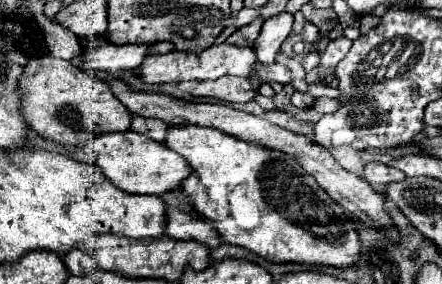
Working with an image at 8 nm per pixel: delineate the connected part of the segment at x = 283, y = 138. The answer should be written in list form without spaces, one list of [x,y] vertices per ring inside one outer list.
[[[97,74],[103,82],[107,82],[107,86],[111,88],[111,92],[115,94],[117,100],[121,100],[121,104],[131,112],[131,114],[139,114],[139,116],[147,116],[147,118],[159,118],[169,126],[175,124],[197,124],[197,126],[211,126],[217,130],[223,130],[235,138],[247,140],[247,142],[257,142],[261,146],[273,148],[273,150],[281,150],[283,154],[291,156],[293,160],[297,160],[307,174],[311,174],[313,178],[317,178],[319,186],[353,218],[375,226],[375,228],[393,228],[391,218],[385,214],[383,210],[383,200],[377,196],[377,192],[369,186],[367,180],[347,172],[333,156],[327,148],[311,142],[309,138],[303,138],[301,134],[283,130],[275,124],[269,124],[261,118],[255,118],[251,114],[243,114],[239,110],[233,110],[231,106],[225,104],[203,104],[203,102],[185,102],[167,94],[159,94],[159,92],[141,92],[141,90],[133,90],[125,80],[111,76],[111,74]]]

